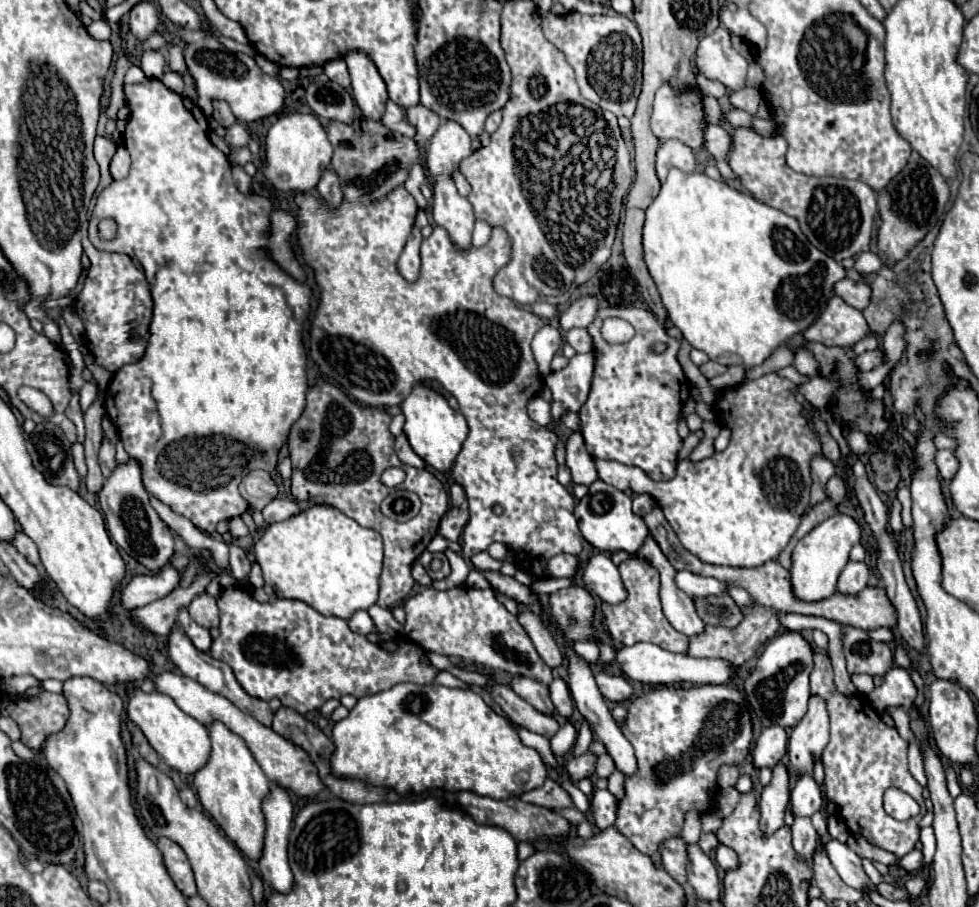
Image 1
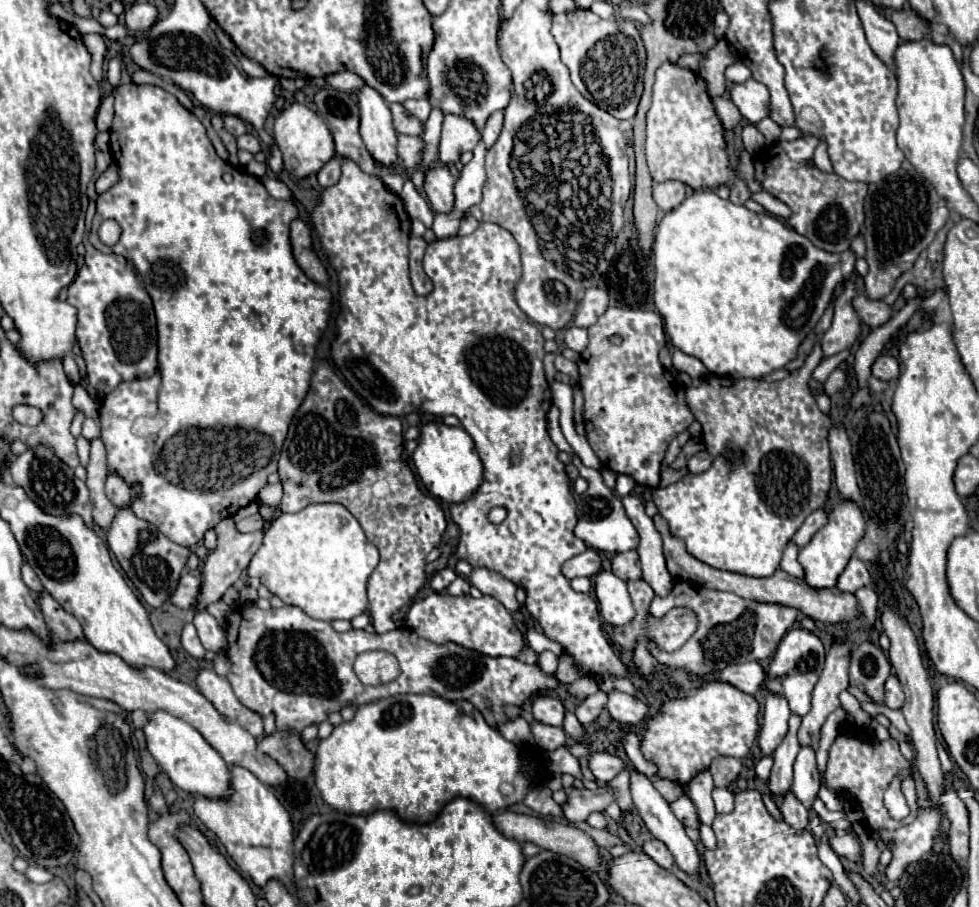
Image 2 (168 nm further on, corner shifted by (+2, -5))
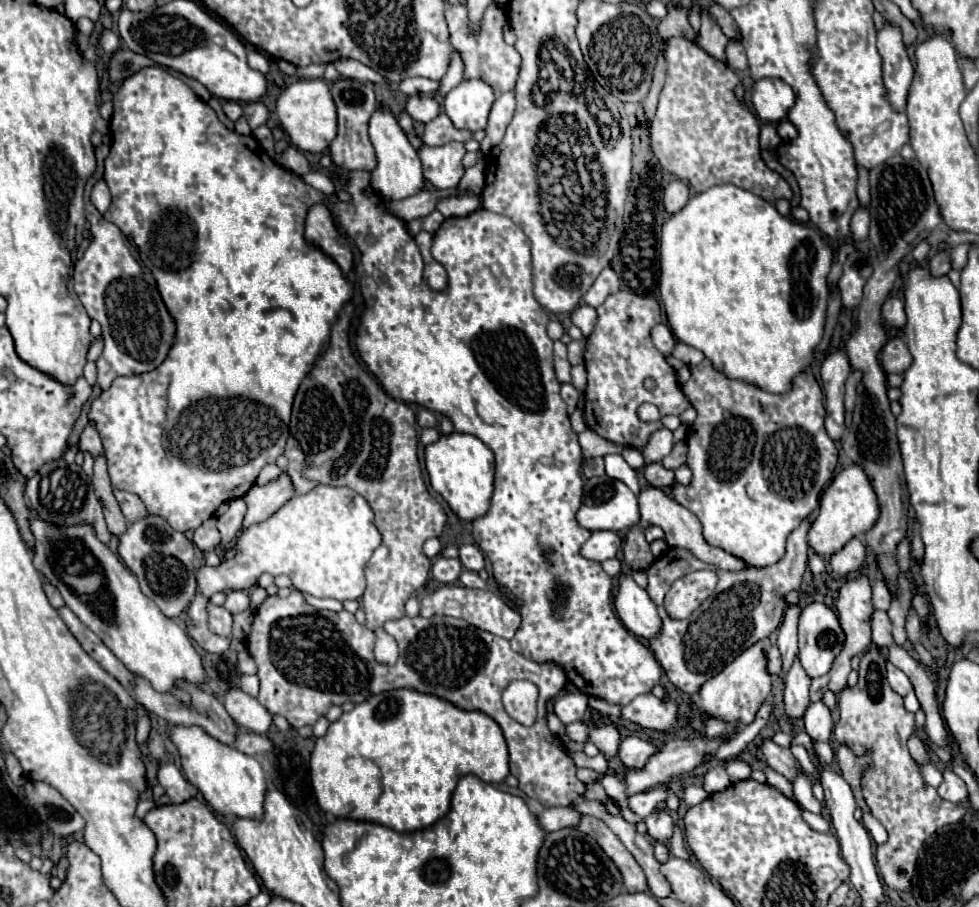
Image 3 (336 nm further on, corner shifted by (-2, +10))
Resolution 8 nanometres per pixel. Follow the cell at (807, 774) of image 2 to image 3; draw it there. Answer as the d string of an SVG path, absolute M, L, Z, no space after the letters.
M816 701L816 703L808 705L808 709L804 713L804 727L814 741L828 741L830 739L834 721L832 721L830 709L824 705L824 701Z

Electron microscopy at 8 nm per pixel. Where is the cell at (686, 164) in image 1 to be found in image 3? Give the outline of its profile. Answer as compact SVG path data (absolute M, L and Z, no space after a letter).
M674 179L668 183L666 191L664 191L664 207L670 215L678 213L690 199L690 189L686 183L682 183L680 179Z

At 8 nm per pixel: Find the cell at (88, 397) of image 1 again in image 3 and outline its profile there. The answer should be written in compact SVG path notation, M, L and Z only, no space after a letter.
M88 423L86 425L86 429L82 431L82 435L80 435L80 441L78 441L78 449L82 451L82 453L90 453L94 459L96 457L102 457L102 441L100 441L100 437L98 437L98 433L96 433L96 427L92 425L92 423Z

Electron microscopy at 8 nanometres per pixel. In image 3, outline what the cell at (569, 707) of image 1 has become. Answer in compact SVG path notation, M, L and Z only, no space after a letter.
M590 723L590 741L606 757L606 761L618 757L620 733L612 723Z

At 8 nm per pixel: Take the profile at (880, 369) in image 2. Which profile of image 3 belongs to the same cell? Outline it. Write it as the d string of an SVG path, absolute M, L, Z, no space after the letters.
M894 337L884 345L880 363L886 373L900 373L902 375L912 365L912 355L910 355L906 343L900 337Z

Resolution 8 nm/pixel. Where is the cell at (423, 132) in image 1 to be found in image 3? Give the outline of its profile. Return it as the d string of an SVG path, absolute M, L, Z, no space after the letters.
M408 77L404 81L398 83L398 91L412 97L412 95L428 95L428 93L434 93L440 85L432 79L426 79L426 77Z

